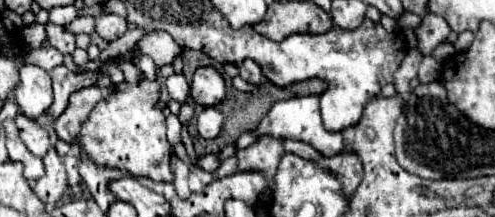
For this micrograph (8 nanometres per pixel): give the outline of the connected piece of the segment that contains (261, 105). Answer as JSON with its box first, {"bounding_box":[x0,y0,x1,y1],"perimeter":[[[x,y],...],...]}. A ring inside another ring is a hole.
{"bounding_box":[188,79,326,157],"perimeter":[[[308,79],[308,81],[294,83],[294,85],[290,85],[290,87],[276,87],[276,85],[272,85],[272,83],[262,83],[262,85],[260,85],[256,91],[252,91],[252,93],[242,93],[242,91],[230,87],[226,99],[224,99],[222,103],[216,105],[216,108],[224,117],[222,135],[220,135],[220,137],[216,137],[216,139],[212,139],[212,141],[204,141],[204,139],[198,135],[198,131],[196,131],[195,117],[193,118],[192,123],[190,123],[190,127],[188,127],[190,137],[192,137],[192,143],[194,143],[194,149],[196,149],[196,157],[204,157],[204,155],[208,155],[208,153],[218,153],[218,151],[222,151],[226,145],[234,143],[244,131],[252,131],[252,129],[256,129],[258,123],[260,123],[260,119],[270,111],[272,103],[282,101],[282,99],[290,99],[290,97],[322,95],[324,89],[326,89],[326,83],[324,83],[322,79]]]}

